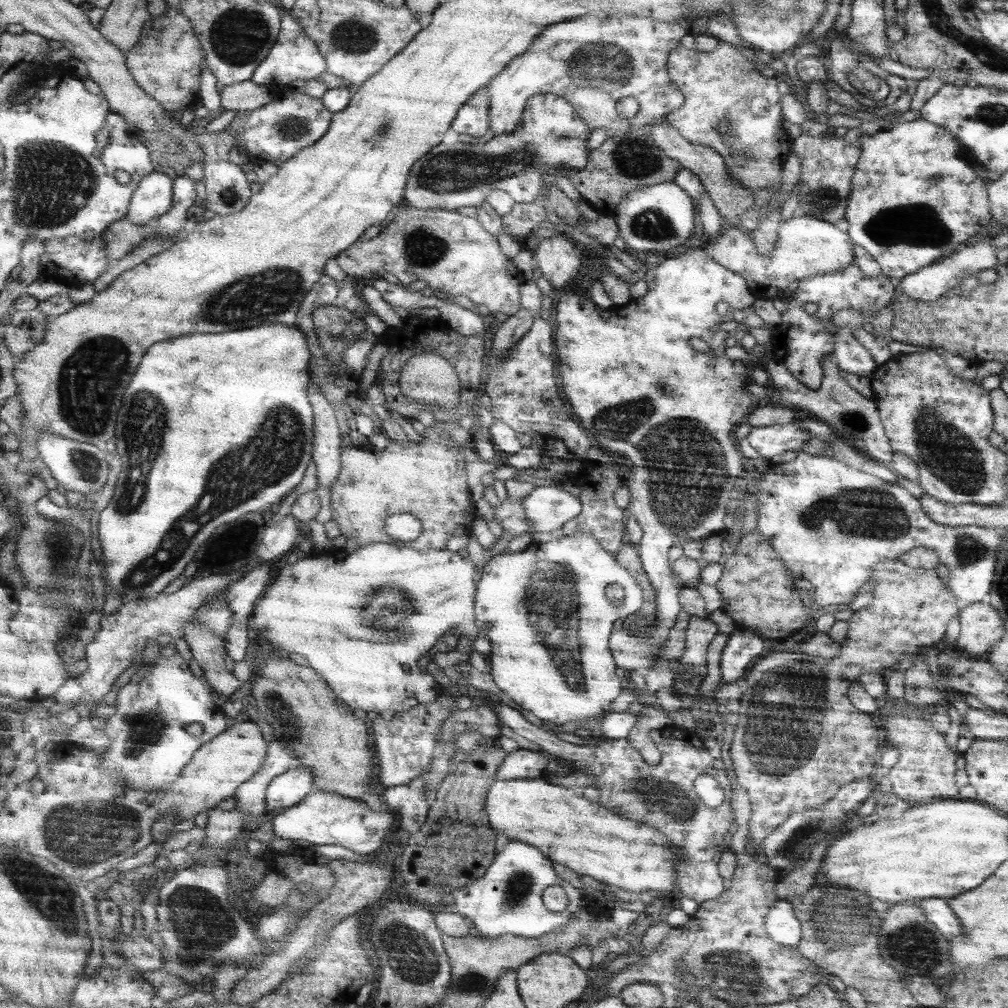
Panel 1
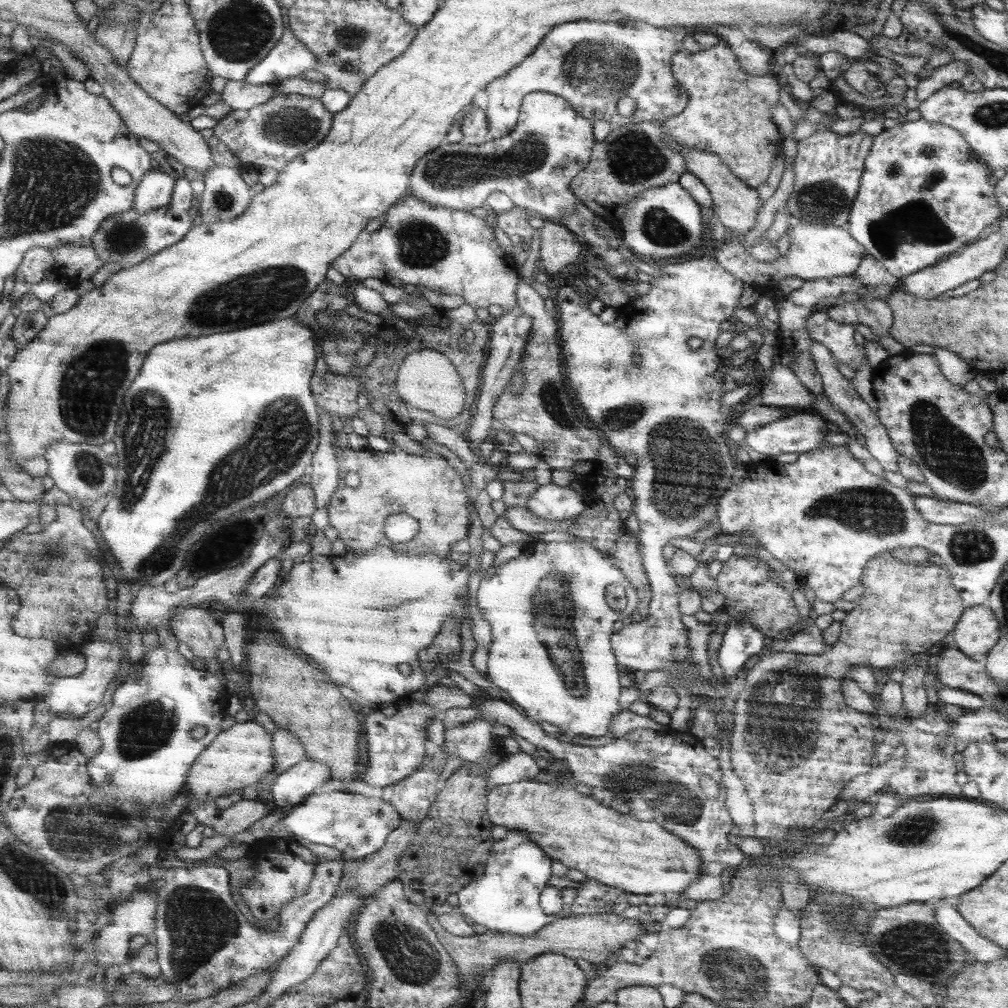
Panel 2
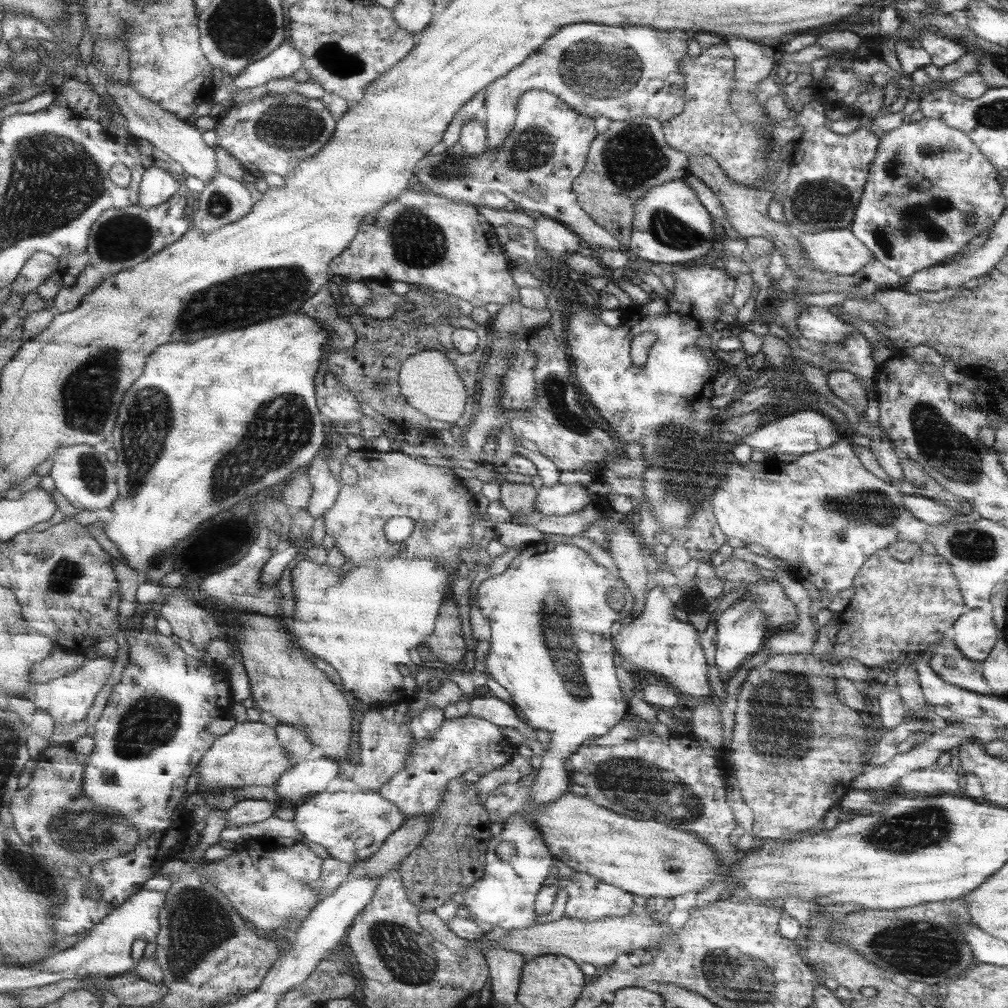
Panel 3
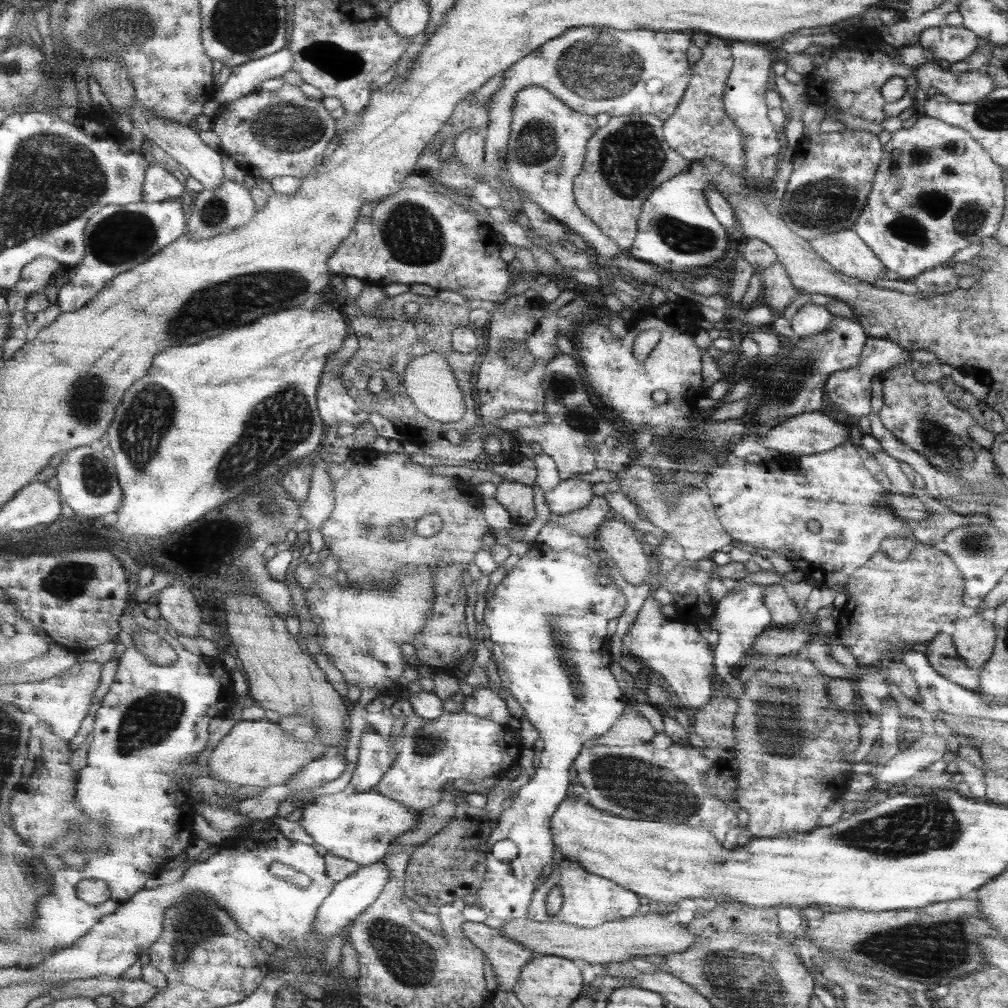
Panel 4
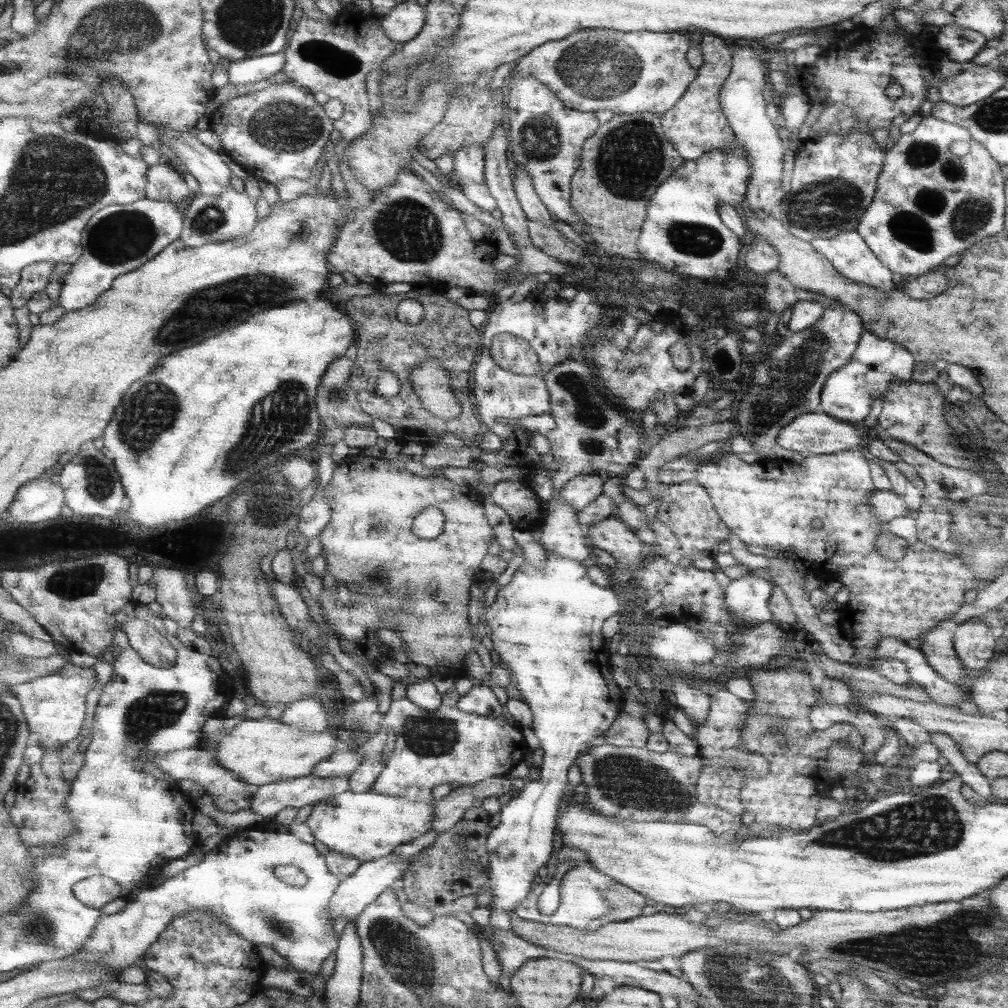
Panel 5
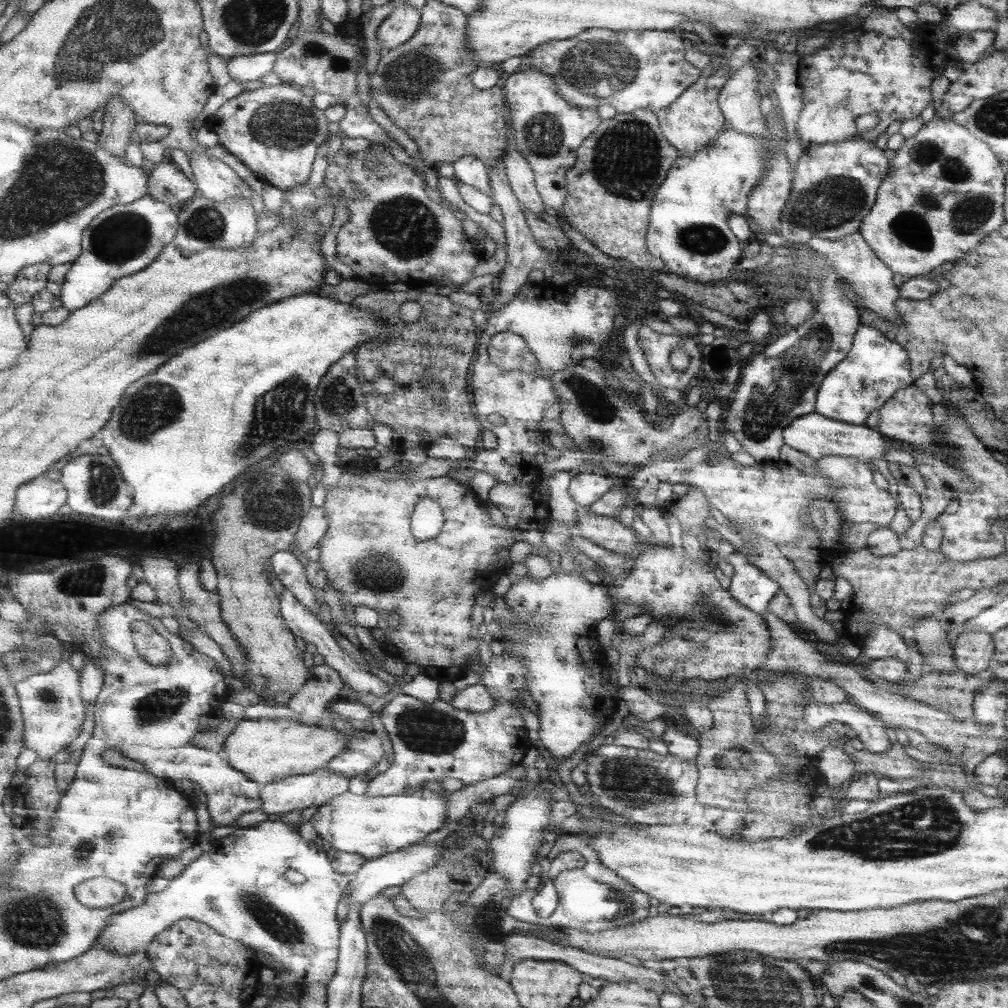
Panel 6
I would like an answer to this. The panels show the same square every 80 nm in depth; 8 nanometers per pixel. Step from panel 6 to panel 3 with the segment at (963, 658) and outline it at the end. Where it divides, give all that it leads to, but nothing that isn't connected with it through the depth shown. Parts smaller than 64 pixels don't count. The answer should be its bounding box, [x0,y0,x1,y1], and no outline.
[952,610,996,662]

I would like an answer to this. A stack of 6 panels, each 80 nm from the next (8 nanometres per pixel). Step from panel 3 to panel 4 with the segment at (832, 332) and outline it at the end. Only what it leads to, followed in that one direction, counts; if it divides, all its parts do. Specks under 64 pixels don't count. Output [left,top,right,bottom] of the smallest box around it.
[789,303,831,337]

